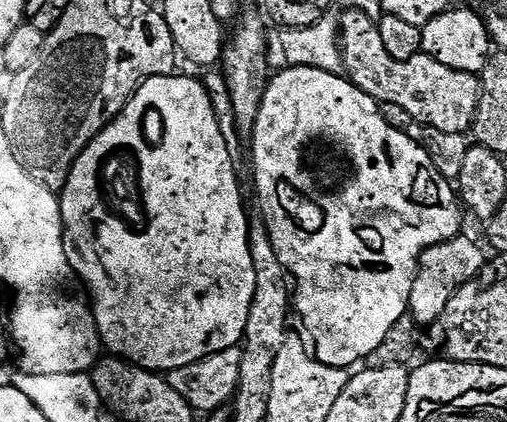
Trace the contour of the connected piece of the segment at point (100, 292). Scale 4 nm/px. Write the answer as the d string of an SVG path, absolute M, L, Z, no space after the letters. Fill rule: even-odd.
M151 77L144 81L135 94L127 101L122 109L108 125L95 136L81 151L81 155L73 163L67 173L65 187L58 194L63 220L63 242L71 264L77 268L78 276L92 285L90 300L93 302L95 322L99 328L102 344L107 345L112 354L126 359L132 365L140 365L143 369L152 370L160 375L170 374L171 370L179 367L189 367L189 363L197 363L217 351L236 348L242 342L247 324L249 323L249 307L253 307L253 295L257 287L257 271L253 271L253 255L249 255L249 212L243 206L243 193L239 190L239 179L235 175L235 159L227 150L225 139L219 130L219 118L207 94L206 84L202 80L194 81L191 77ZM116 147L133 147L142 160L143 185L147 190L147 205L151 209L151 233L142 237L138 231L125 225L115 225L115 215L103 213L103 205L99 205L99 193L95 193L95 169L101 169L101 158ZM99 221L111 221L111 225L103 225L99 229Z

